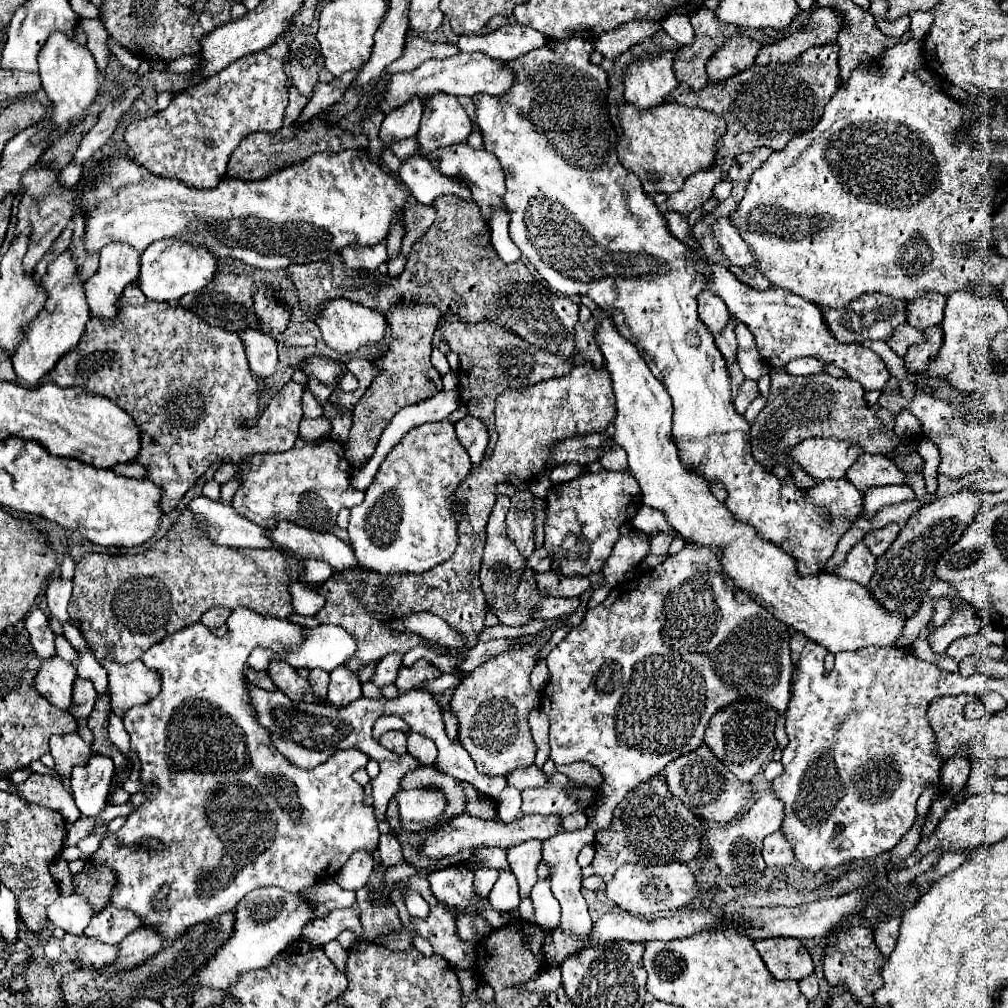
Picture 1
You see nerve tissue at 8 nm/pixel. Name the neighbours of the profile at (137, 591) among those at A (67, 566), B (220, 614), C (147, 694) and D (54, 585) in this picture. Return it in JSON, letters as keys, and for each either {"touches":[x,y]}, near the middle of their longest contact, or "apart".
{"A":{"touches":[73,571]},"B":{"touches":[214,607]},"C":{"touches":[120,664]},"D":{"touches":[68,603]}}

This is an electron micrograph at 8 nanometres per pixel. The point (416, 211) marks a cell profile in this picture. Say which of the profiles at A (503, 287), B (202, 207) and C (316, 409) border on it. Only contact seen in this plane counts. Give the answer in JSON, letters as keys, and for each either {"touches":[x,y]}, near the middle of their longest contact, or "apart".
{"A":{"touches":[427,229]},"B":{"touches":[406,205]},"C":"apart"}

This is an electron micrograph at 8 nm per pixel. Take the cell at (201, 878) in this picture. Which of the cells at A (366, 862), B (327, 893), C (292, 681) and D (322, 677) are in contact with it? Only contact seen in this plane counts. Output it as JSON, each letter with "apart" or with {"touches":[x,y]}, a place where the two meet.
{"A":{"touches":[351,857]},"B":{"touches":[314,883]},"C":{"touches":[289,663]},"D":{"touches":[321,668]}}

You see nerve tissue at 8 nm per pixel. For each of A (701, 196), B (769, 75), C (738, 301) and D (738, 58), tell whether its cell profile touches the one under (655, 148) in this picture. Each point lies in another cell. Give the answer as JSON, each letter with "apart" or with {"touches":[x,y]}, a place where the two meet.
{"A":{"touches":[689,176]},"B":{"touches":[712,112]},"C":{"touches":[630,170]},"D":"apart"}

